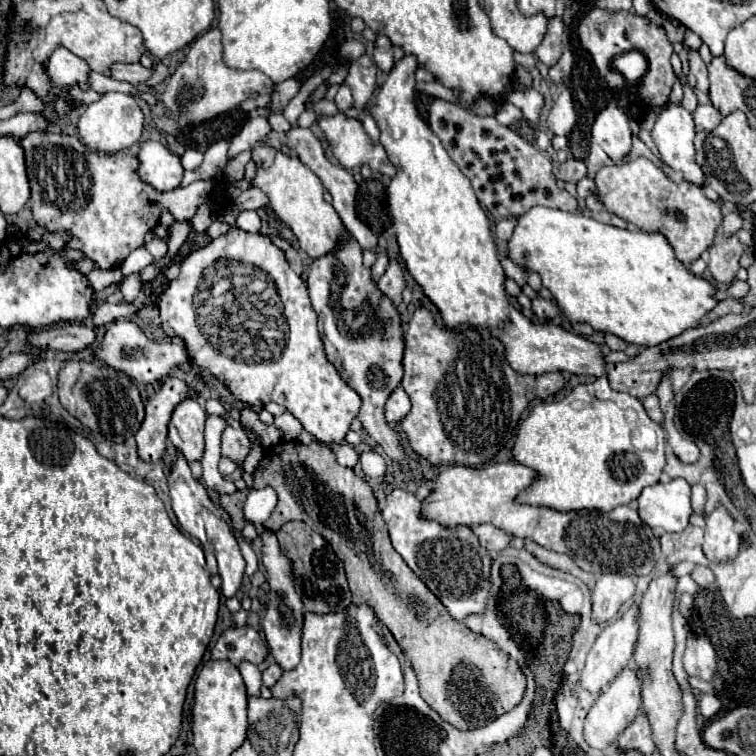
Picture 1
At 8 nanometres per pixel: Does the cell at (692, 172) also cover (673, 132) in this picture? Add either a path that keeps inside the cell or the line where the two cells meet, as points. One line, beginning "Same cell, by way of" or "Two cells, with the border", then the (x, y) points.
Same cell, by way of (682, 150)

